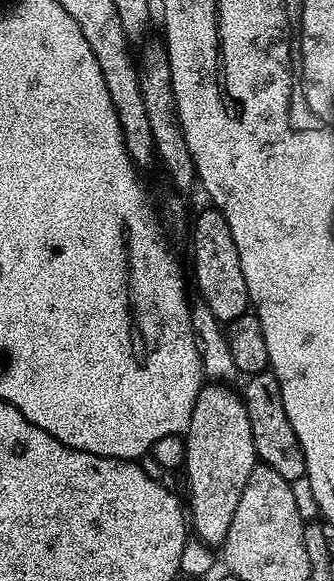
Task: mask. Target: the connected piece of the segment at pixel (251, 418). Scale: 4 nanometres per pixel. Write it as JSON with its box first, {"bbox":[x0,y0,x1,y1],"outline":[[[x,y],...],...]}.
{"bbox":[240,371,306,483],"outline":[[[273,371],[256,373],[245,378],[246,386],[240,389],[244,407],[248,411],[248,423],[252,423],[252,443],[258,452],[261,464],[272,467],[272,471],[288,479],[291,483],[301,482],[306,475],[306,460],[300,447],[300,439],[296,439],[296,431],[292,431],[292,423],[288,423],[288,411],[284,411],[284,395],[280,395],[280,383]]]}

